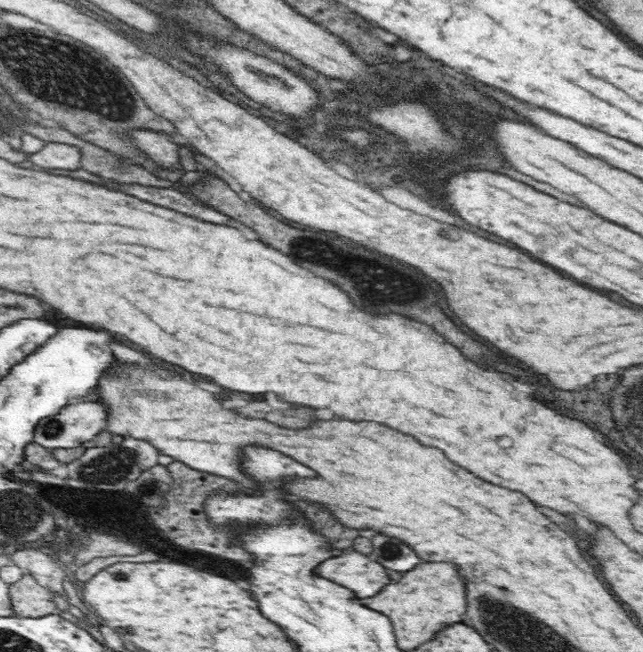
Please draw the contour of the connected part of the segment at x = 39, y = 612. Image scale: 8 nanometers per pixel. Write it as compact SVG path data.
M30 574L9 585L12 610L16 617L43 617L58 613L53 594Z

